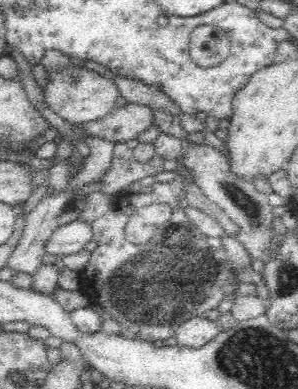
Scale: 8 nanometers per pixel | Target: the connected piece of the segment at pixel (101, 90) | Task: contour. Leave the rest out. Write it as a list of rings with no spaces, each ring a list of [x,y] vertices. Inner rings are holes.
[[[73,64],[51,73],[44,92],[44,99],[49,105],[49,109],[72,123],[87,123],[87,121],[97,121],[101,117],[105,117],[116,107],[119,96],[115,81],[95,73],[86,66],[73,66]]]

